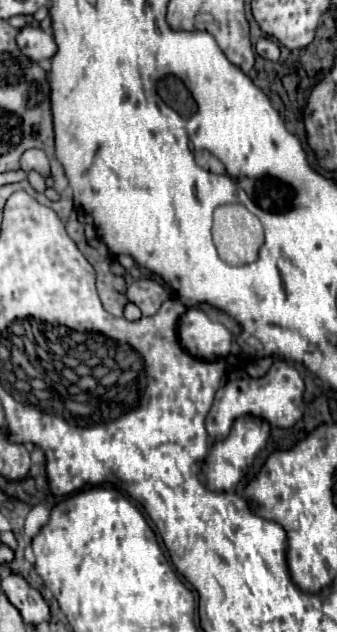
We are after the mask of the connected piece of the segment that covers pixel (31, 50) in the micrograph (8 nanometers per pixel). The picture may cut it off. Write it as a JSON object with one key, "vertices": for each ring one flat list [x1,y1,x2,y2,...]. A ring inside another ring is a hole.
{"vertices":[[24,26,16,40,18,40,20,50,34,62,50,60,58,50,56,42,50,34,46,34,40,28,32,28,32,26]]}

